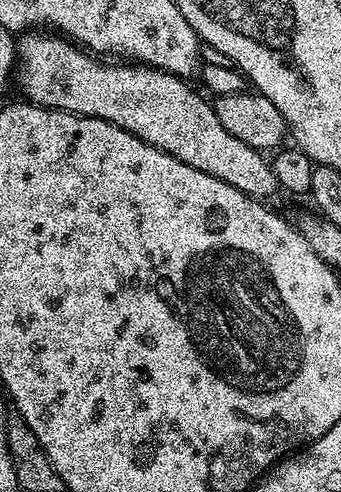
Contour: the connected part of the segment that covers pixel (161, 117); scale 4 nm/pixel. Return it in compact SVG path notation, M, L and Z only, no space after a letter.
M28 31L18 41L18 85L19 81L24 88L23 96L31 104L44 105L48 109L64 109L68 113L80 113L83 117L97 117L114 123L158 151L190 167L198 167L198 171L214 175L214 179L222 179L222 183L230 183L230 187L238 187L238 191L247 197L269 199L278 193L276 176L265 154L261 150L246 147L242 139L230 135L230 131L222 127L213 102L207 96L199 97L185 78L176 77L164 69L153 69L151 65L113 63L101 59L52 31Z

